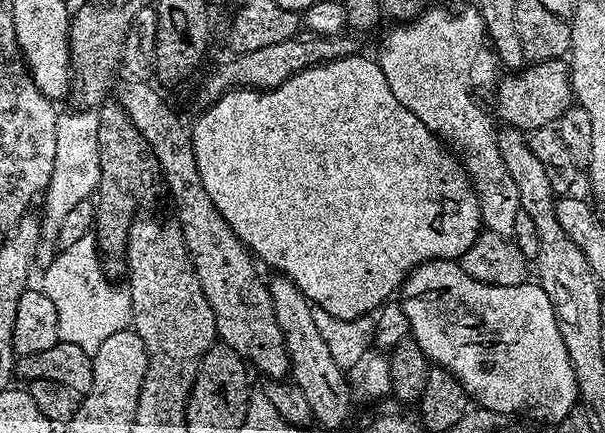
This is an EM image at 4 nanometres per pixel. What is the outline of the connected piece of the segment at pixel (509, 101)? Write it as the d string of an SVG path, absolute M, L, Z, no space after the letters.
M565 60L530 63L506 76L510 77L504 78L505 76L503 76L496 85L496 90L498 89L499 113L497 113L497 116L499 118L502 116L503 119L506 120L503 122L511 129L533 131L535 129L544 129L553 126L558 118L565 115L566 110L571 108L572 94L570 91L570 71Z

